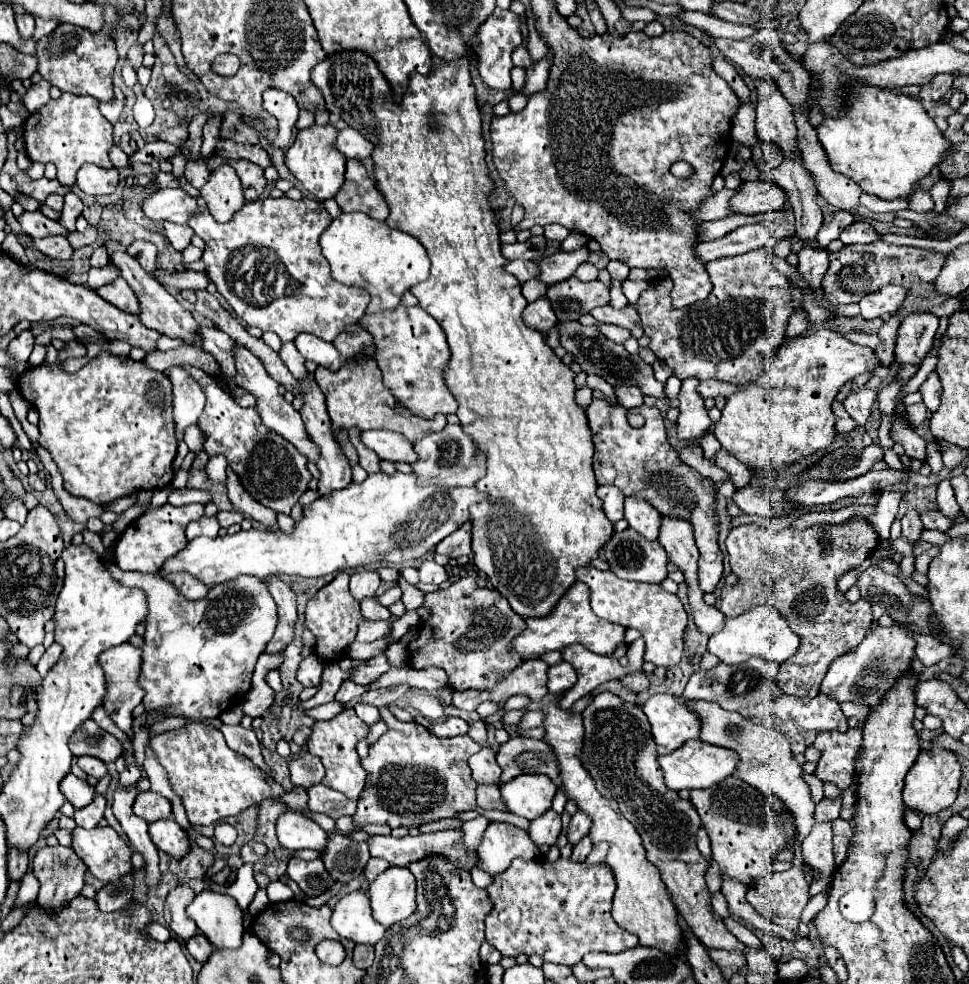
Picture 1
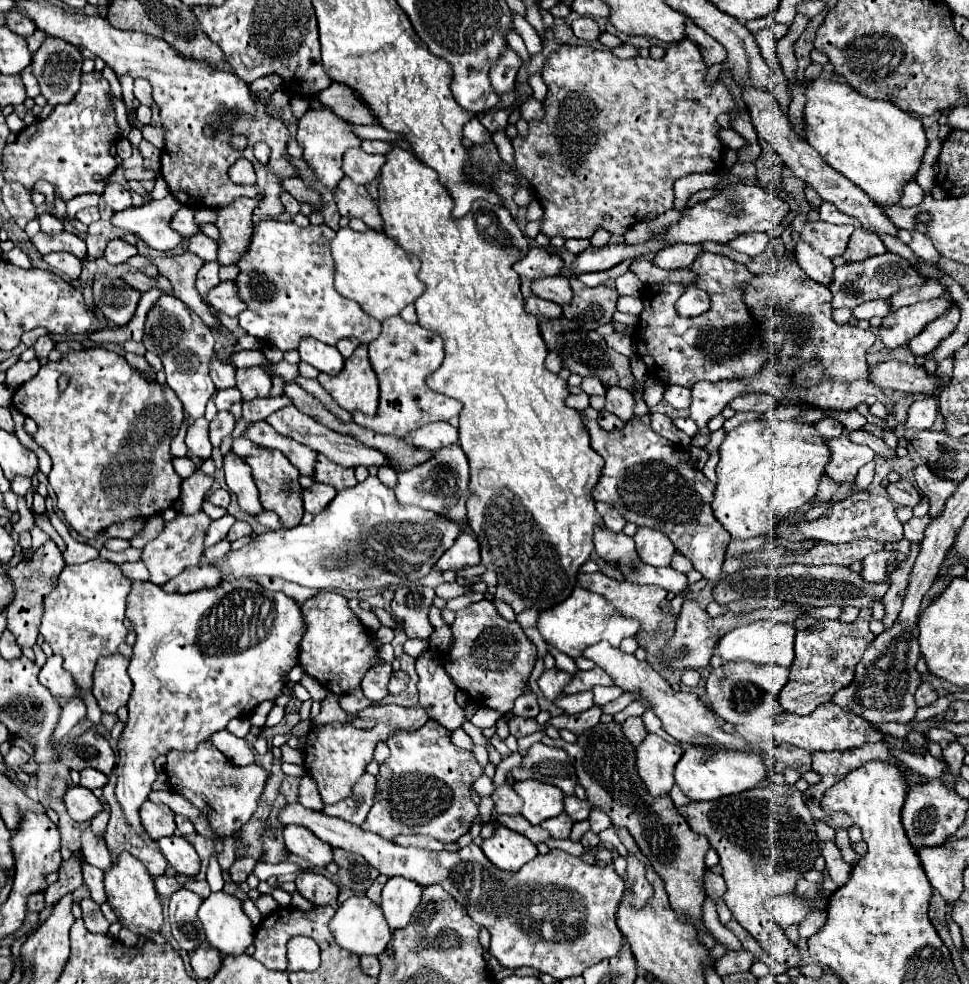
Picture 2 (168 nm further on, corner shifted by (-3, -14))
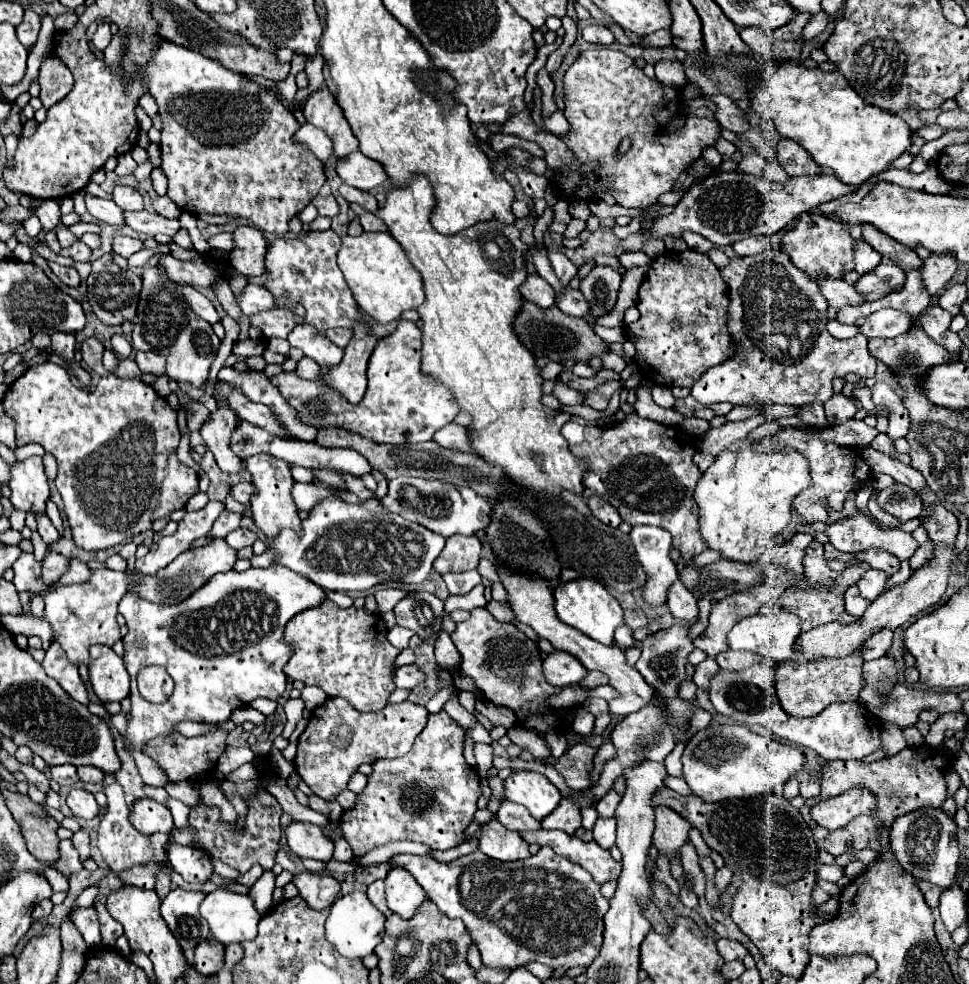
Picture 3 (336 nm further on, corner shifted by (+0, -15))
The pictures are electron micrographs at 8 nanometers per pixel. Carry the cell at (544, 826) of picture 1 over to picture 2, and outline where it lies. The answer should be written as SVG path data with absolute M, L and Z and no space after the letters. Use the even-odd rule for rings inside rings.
M561 813L561 815L553 817L553 819L545 819L541 823L541 827L545 827L555 839L567 839L569 833L571 833L573 821L571 821L571 817L567 813Z

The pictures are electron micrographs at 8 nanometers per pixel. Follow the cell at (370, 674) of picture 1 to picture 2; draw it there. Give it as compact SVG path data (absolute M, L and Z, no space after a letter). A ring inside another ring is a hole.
M395 671L393 677L391 677L391 681L389 681L389 693L397 695L397 693L405 691L407 683L409 683L409 675L405 671Z

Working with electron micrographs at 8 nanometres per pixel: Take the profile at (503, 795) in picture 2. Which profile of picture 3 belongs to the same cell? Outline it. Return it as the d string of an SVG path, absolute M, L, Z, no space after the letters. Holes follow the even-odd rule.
M504 800L504 802L502 802L496 818L498 818L506 828L510 828L510 830L514 830L514 832L526 832L526 830L538 830L538 828L540 828L540 822L534 820L524 806L514 804L514 802L510 802L510 800Z

